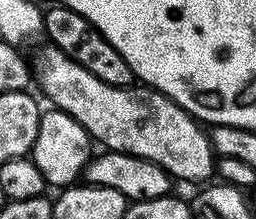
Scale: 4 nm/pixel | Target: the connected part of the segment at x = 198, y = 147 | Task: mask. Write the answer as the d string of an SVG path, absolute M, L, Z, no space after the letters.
M50 44L44 48L37 65L35 61L35 81L45 92L44 100L49 100L52 108L71 115L71 119L82 125L98 146L111 153L126 153L154 161L176 180L178 177L181 181L205 183L214 176L215 154L209 134L202 122L194 119L179 102L157 89L115 87L103 83L103 79L95 79L87 67L79 67L79 63L70 59L62 49Z

